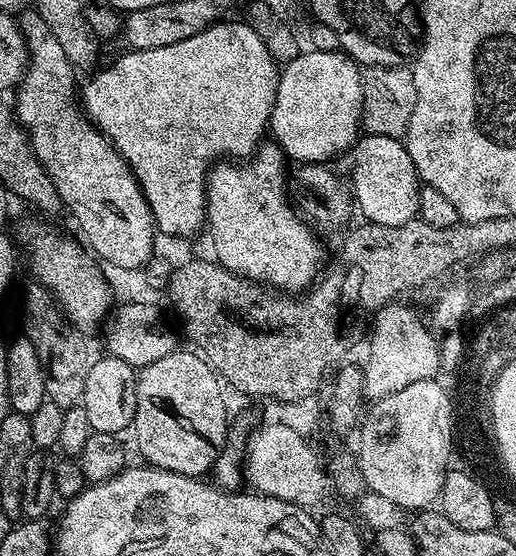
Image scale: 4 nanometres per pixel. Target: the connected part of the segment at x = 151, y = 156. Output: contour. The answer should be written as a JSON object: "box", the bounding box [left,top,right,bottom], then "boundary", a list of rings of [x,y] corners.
{"box":[79,22,279,236],"boundary":[[[218,22],[212,24],[207,30],[195,34],[192,38],[187,38],[183,42],[174,42],[172,46],[159,46],[159,50],[132,50],[126,51],[126,56],[118,58],[114,64],[106,66],[102,72],[94,71],[89,81],[84,81],[83,91],[79,100],[85,109],[85,114],[89,121],[96,126],[103,135],[107,137],[114,150],[125,159],[127,166],[135,174],[147,202],[151,206],[153,223],[160,235],[165,236],[193,236],[197,231],[202,231],[206,223],[205,218],[205,182],[209,175],[209,169],[214,164],[224,161],[226,158],[248,158],[257,151],[266,135],[269,119],[275,106],[275,94],[277,93],[277,81],[279,79],[279,65],[277,61],[267,54],[267,46],[263,46],[263,41],[251,26],[244,22],[229,24],[230,22]]]}

